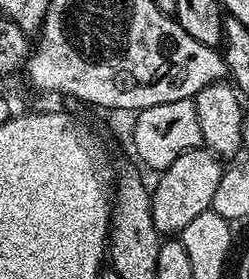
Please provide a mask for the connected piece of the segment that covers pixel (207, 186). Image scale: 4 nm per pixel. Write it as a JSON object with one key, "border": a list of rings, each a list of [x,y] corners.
{"border":[[[207,148],[182,152],[182,156],[178,156],[178,160],[174,160],[174,164],[170,164],[170,168],[157,177],[160,179],[156,187],[151,187],[154,228],[164,236],[179,235],[186,224],[194,220],[194,216],[202,216],[202,212],[209,210],[224,171],[221,159]]]}

